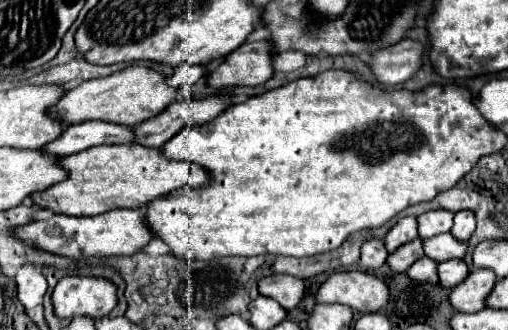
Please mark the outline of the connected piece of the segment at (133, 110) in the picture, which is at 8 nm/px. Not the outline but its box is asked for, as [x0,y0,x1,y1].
[51,64,179,126]

